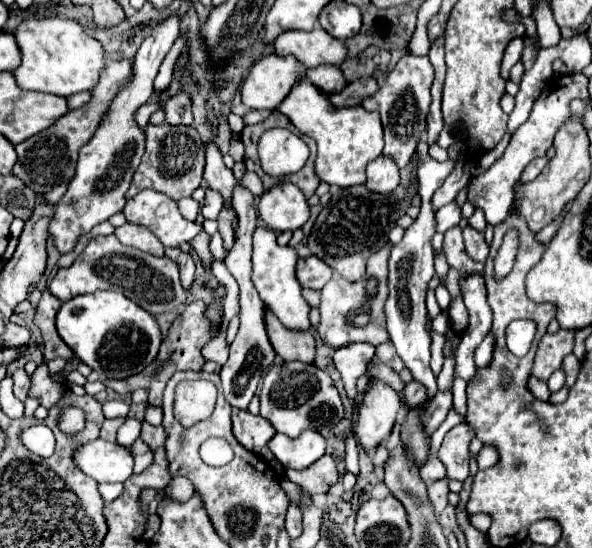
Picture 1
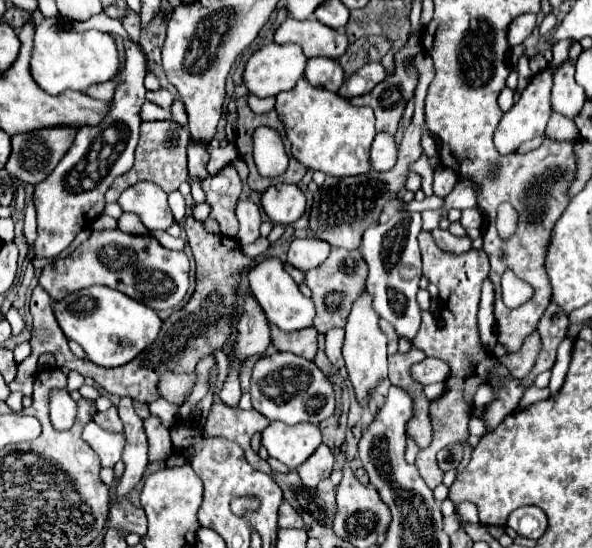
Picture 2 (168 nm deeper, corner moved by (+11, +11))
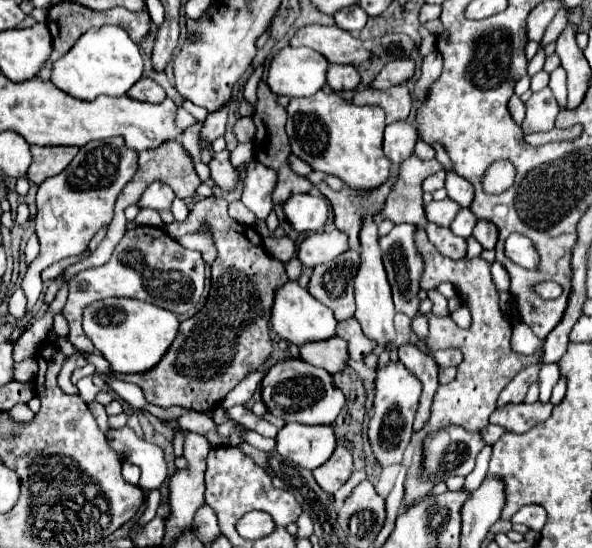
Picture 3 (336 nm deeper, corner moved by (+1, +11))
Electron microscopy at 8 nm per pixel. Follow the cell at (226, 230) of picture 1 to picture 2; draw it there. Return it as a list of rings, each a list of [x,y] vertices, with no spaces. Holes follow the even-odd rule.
[[[228,165],[218,175],[208,177],[208,181],[202,183],[202,189],[206,193],[206,203],[212,207],[210,217],[218,221],[220,233],[225,237],[234,238],[239,230],[234,209],[242,191],[242,183],[236,169]]]

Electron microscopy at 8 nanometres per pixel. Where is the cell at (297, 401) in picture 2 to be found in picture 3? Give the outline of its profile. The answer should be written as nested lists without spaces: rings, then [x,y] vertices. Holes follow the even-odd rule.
[[[302,359],[278,361],[262,379],[262,401],[268,411],[284,421],[304,425],[332,425],[344,407],[344,393],[334,385],[332,375]]]

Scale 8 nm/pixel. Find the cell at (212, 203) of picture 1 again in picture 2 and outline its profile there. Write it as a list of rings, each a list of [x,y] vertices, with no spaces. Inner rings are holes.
[[[190,141],[190,145],[188,145],[188,175],[192,179],[204,181],[208,177],[206,163],[208,163],[208,147]]]

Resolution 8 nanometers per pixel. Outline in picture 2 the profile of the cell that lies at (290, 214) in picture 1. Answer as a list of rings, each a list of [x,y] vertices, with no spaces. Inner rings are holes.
[[[270,185],[262,193],[262,209],[272,223],[290,225],[302,217],[306,209],[306,197],[298,185]]]

